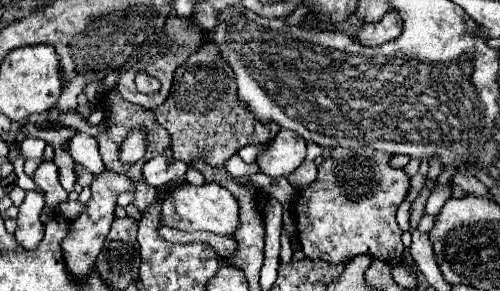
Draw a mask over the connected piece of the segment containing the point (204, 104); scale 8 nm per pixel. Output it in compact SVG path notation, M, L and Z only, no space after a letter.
M204 44L174 74L172 92L166 104L154 110L156 120L172 136L172 156L190 164L202 158L210 166L222 166L246 144L270 142L280 130L276 124L260 124L246 108L238 106L236 78L230 66L218 56L214 44Z

